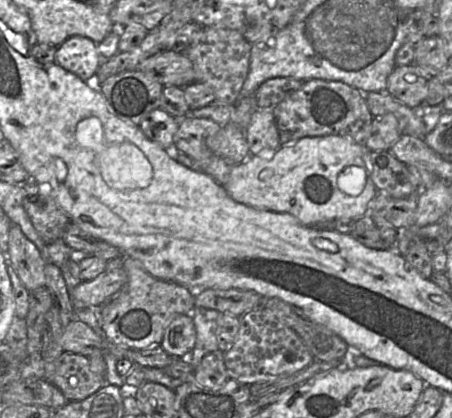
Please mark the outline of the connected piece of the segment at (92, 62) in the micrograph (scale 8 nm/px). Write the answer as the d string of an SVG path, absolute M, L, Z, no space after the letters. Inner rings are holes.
M81 35L69 37L58 46L55 55L55 62L58 65L85 82L96 75L102 61L97 44Z

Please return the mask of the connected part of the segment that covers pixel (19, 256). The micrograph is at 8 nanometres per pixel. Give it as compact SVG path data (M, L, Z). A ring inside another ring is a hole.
M10 221L8 234L10 265L14 268L23 286L28 290L45 286L44 265L37 247Z

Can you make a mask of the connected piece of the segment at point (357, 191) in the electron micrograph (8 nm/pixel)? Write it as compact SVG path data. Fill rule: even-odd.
M304 137L291 145L280 146L271 156L249 156L232 168L228 181L222 186L236 202L256 209L292 215L306 226L325 220L353 219L369 214L371 202L378 193L371 178L369 151L365 145L349 137Z

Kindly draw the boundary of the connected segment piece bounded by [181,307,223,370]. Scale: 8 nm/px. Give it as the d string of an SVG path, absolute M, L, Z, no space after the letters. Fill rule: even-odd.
M197 307L190 314L196 330L196 343L193 350L181 358L190 363L195 370L205 355L219 350L216 338L216 325L221 314L223 313L216 310Z

